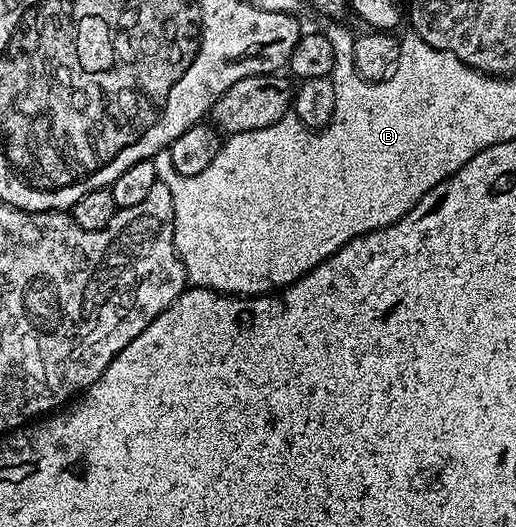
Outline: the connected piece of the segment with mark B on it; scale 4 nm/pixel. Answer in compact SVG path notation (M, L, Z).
M408 29L404 35L401 34L399 40L399 65L390 78L376 83L353 79L354 81L345 83L344 92L338 97L339 101L348 107L348 117L341 118L341 127L354 131L356 141L364 145L364 167L276 167L276 163L268 163L268 151L264 151L266 135L260 135L260 151L248 151L248 163L244 163L244 159L240 159L240 143L244 143L244 139L238 139L232 133L227 136L227 140L223 140L220 152L210 165L206 166L206 169L197 175L179 180L181 183L177 185L176 192L172 195L173 217L171 216L170 219L172 242L176 244L176 252L184 262L191 286L209 287L211 291L227 293L233 297L255 297L265 293L279 292L292 283L296 283L303 275L311 273L318 264L325 263L334 252L345 247L351 239L367 235L369 231L377 231L380 227L387 227L389 223L395 223L400 216L411 213L415 207L420 206L422 197L430 193L430 189L434 189L434 185L438 185L460 168L460 159L464 159L464 155L460 155L460 147L452 147L452 151L448 151L448 167L444 167L444 171L440 171L440 161L436 161L436 157L444 155L444 147L440 147L440 135L466 135L468 123L472 123L462 111L450 111L448 103L472 101L472 72L475 67L464 71L468 64L445 48L429 45L414 29Z

